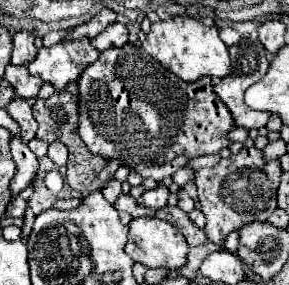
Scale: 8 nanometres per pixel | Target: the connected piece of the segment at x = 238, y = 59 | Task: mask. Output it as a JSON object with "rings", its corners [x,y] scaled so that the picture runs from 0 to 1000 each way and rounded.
{"rings":[[[841,137],[827,158],[792,165],[792,186],[799,186],[799,242],[806,242],[806,256],[792,256],[785,270],[758,277],[758,284],[744,291],[737,312],[744,312],[751,340],[772,354],[772,368],[792,382],[792,396],[806,404],[813,439],[848,446],[848,453],[875,453],[875,446],[882,446],[882,453],[903,453],[903,446],[924,439],[924,425],[931,425],[931,396],[862,382],[862,375],[848,368],[848,354],[841,354],[841,333],[848,333],[848,319],[855,319],[875,291],[889,291],[889,284],[924,256],[924,242],[931,242],[924,179],[903,165],[896,144]]]}

